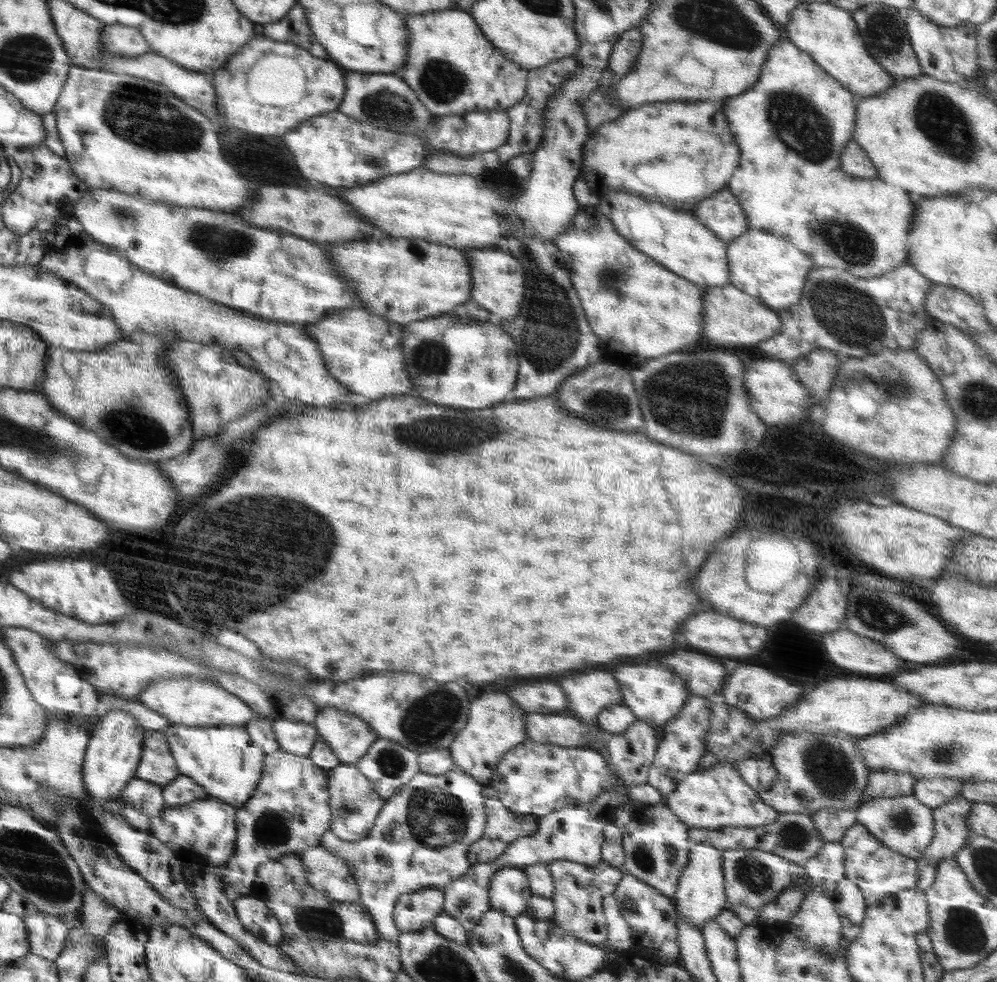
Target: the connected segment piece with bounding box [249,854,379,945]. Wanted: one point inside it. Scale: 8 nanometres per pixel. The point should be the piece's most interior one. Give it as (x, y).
(300, 909)

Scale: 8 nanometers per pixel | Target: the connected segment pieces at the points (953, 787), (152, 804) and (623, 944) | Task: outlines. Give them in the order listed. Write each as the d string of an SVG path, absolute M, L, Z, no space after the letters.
M942 776L920 778L913 787L913 795L929 808L937 808L961 796L964 781Z
M137 777L123 789L119 800L149 818L159 816L166 808L163 801L163 786Z
M612 895L604 896L603 912L606 920L607 940L610 942L610 946L620 952L635 948L628 923L622 918L621 911Z

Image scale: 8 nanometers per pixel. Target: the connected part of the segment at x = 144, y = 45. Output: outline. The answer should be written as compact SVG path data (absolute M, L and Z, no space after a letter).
M122 24L105 25L104 50L112 58L136 58L150 50L147 39L138 28Z

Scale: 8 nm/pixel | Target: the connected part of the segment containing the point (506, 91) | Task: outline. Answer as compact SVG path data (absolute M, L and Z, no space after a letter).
M458 8L406 15L408 29L408 64L400 76L416 92L420 102L432 115L464 115L465 112L506 111L524 98L528 69L514 63L496 49L468 11Z

